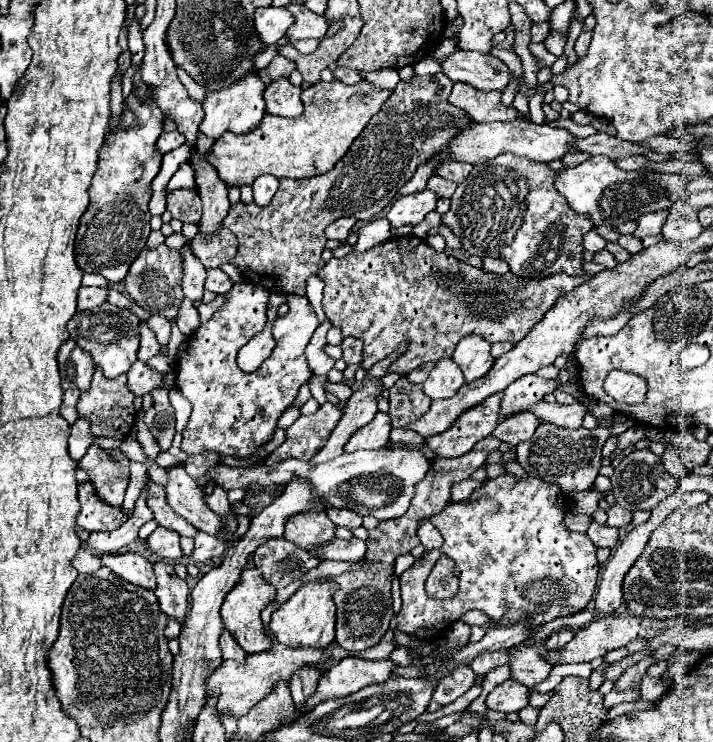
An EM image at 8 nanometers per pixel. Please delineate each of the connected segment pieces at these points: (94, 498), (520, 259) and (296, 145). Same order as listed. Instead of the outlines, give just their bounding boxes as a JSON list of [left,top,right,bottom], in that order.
[[76,481,128,531],[442,155,594,279],[204,81,392,185]]

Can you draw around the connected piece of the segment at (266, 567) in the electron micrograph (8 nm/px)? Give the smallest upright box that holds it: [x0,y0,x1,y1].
[252,537,320,589]

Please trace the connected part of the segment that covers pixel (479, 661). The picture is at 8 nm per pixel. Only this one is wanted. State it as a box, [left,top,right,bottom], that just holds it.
[470,651,508,677]

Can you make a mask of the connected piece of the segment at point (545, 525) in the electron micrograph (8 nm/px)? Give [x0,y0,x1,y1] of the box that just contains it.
[396,473,600,641]

